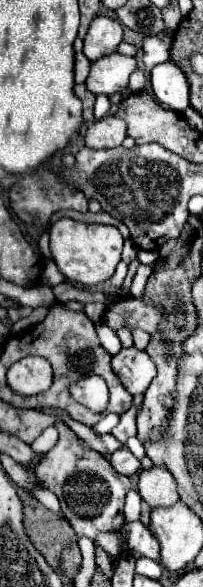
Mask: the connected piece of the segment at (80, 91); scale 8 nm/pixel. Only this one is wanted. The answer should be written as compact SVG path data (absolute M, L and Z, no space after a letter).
M74 85L74 93L76 97L84 103L84 121L86 123L92 123L94 117L92 117L92 109L94 109L94 95L86 89L86 85Z

